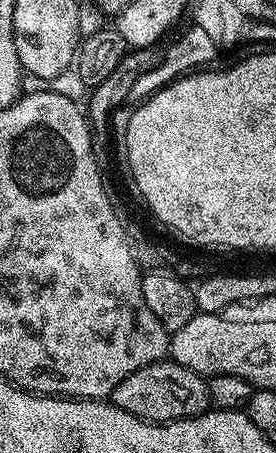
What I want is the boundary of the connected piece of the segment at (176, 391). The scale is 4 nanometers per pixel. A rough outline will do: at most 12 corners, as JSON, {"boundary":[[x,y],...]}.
{"boundary":[[163,358],[140,366],[108,400],[147,422],[211,407],[207,381]]}

